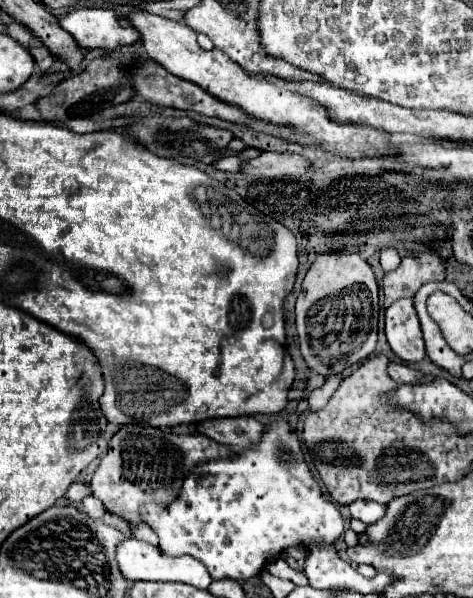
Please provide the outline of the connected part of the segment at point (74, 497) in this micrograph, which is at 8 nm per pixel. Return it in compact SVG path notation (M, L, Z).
M80 481L72 483L70 489L66 491L66 499L68 499L68 503L72 503L72 505L78 503L78 501L82 501L82 499L88 497L88 495L92 495L90 489L88 489L88 485L86 485L86 483L80 483Z

